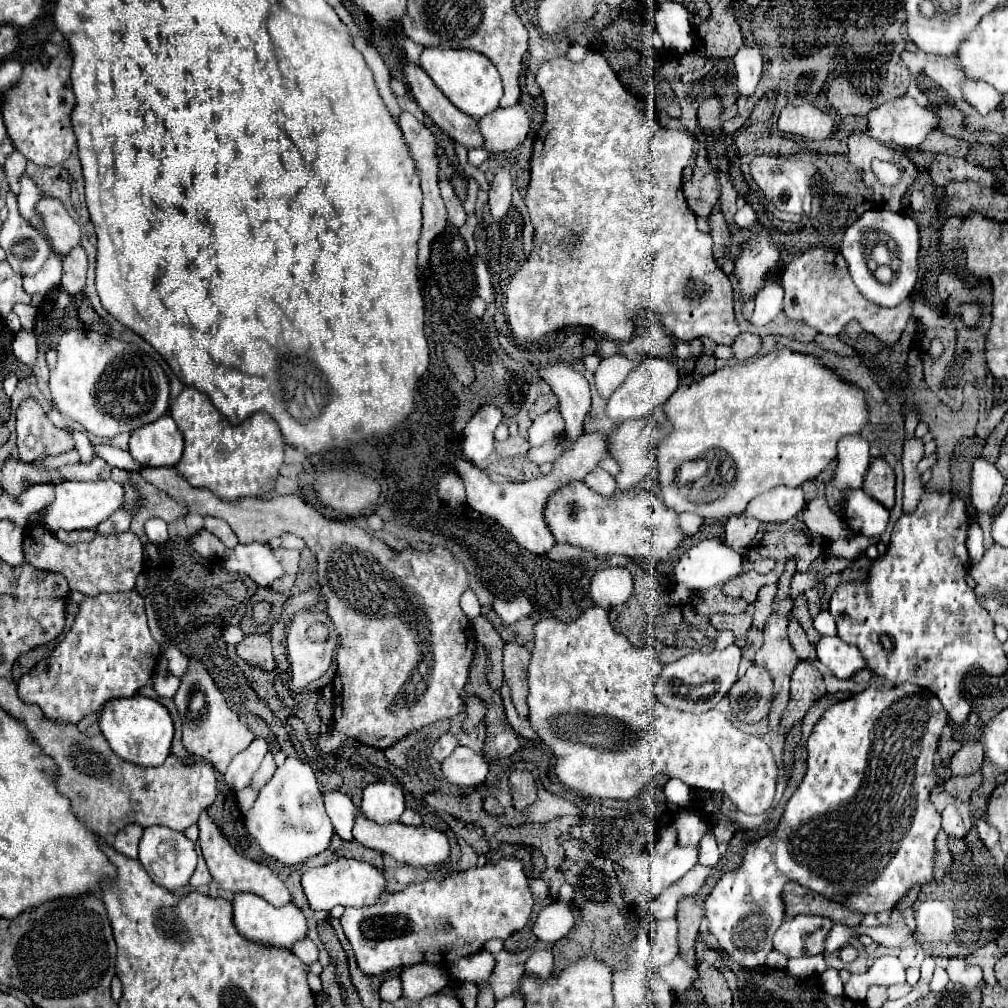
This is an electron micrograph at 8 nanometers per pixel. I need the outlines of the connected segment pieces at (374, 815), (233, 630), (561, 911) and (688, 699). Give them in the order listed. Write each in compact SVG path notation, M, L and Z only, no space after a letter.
M376 782L364 788L364 798L362 798L362 812L378 822L394 822L400 818L404 812L404 794L398 784L392 782Z
M228 626L226 628L226 632L224 632L224 640L226 640L226 644L238 644L240 640L244 640L244 632L242 632L242 628L240 626Z
M554 902L540 910L534 922L534 934L544 942L558 942L574 926L572 910L566 902Z
M736 644L726 650L714 650L710 654L692 652L664 666L658 682L654 684L654 692L658 700L668 708L688 710L688 712L706 712L714 708L736 682L740 658L742 658L742 650Z

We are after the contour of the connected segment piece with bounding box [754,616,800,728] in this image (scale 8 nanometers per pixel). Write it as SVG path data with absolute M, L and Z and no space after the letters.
M772 616L764 626L764 644L756 652L754 662L766 668L774 678L774 700L768 714L770 726L776 728L790 698L790 672L800 662L788 642L788 616Z

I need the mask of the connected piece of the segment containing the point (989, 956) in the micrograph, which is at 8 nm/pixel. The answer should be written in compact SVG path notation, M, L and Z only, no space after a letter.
M990 942L968 955L965 961L968 965L978 965L984 971L986 970L986 976L984 976L984 980L986 981L984 982L990 986L995 986L998 984L998 980L995 977L994 966L1004 955L1005 953L998 948L995 942Z

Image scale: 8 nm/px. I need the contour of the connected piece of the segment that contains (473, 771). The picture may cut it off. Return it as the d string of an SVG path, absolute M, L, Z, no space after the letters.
M458 746L450 758L442 762L442 772L448 782L458 786L478 786L486 780L488 768L482 754L472 748Z

